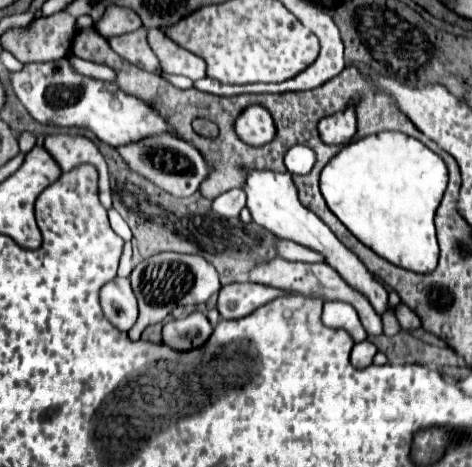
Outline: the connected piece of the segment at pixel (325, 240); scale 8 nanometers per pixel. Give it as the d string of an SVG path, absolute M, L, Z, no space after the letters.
M252 170L248 174L248 180L244 184L244 192L246 192L246 208L250 210L252 222L270 230L272 234L280 236L280 238L288 238L294 240L302 246L308 246L320 254L326 256L326 262L332 266L339 274L356 290L360 290L370 304L374 306L376 314L382 314L388 308L388 292L382 286L382 282L374 280L374 276L366 269L366 266L358 260L356 254L352 254L334 234L332 230L308 208L304 208L298 200L298 192L296 186L290 178L290 174L280 174L280 172L266 172L266 170Z

